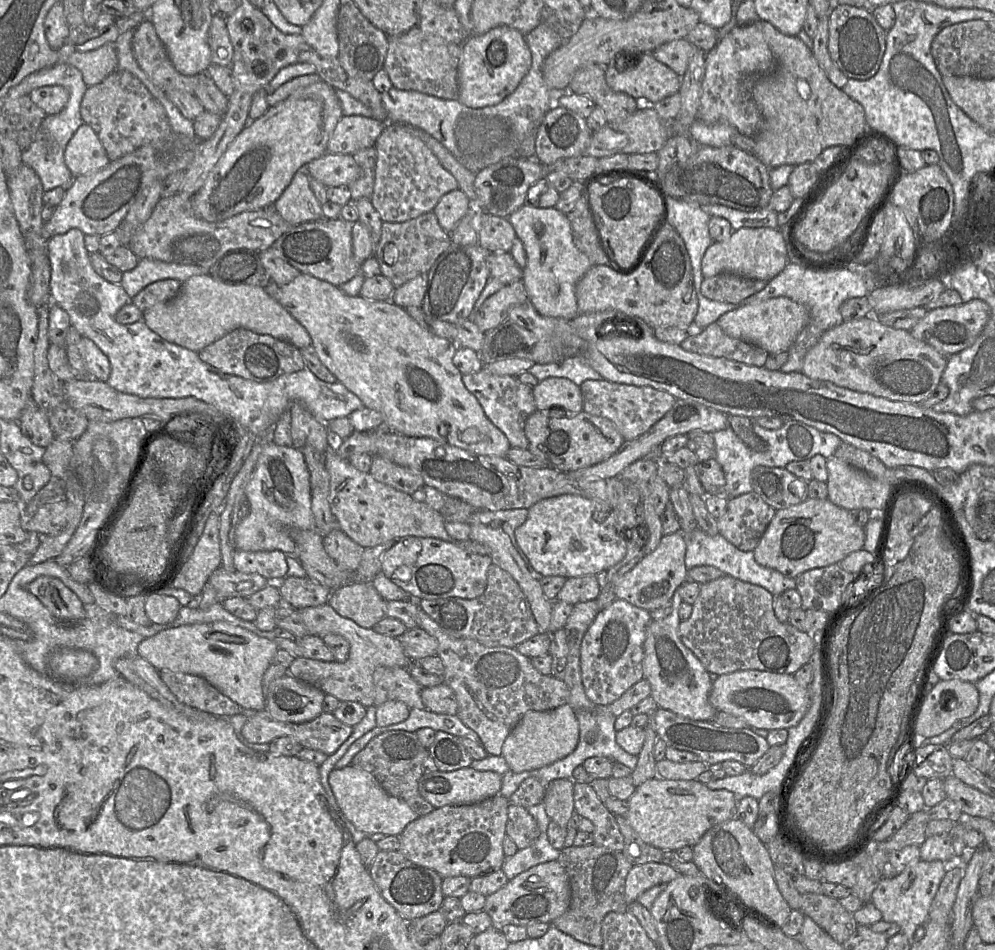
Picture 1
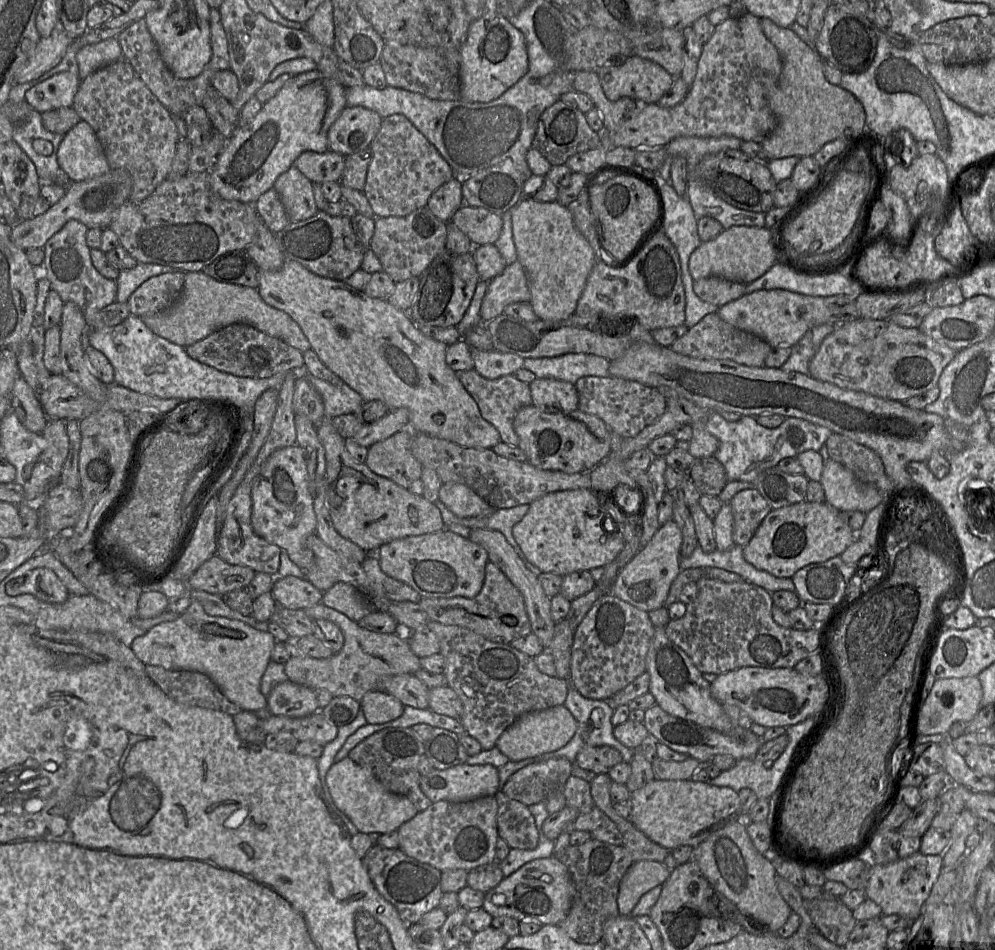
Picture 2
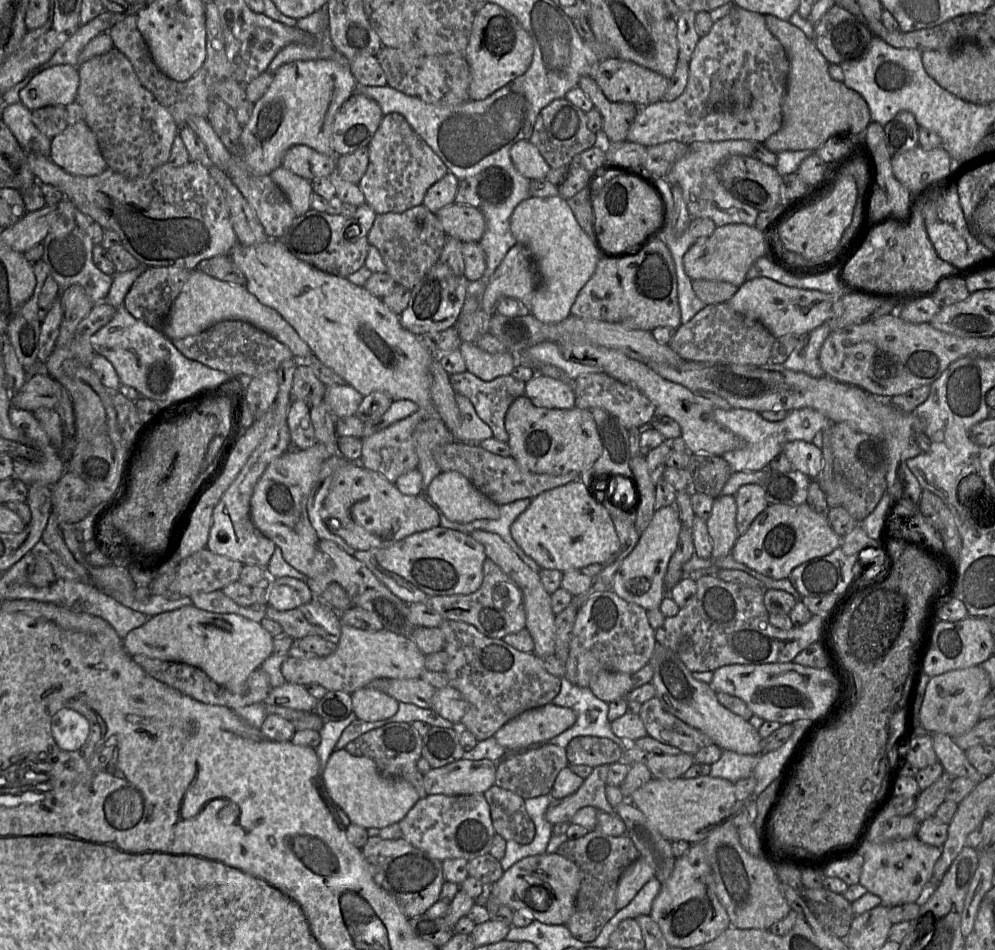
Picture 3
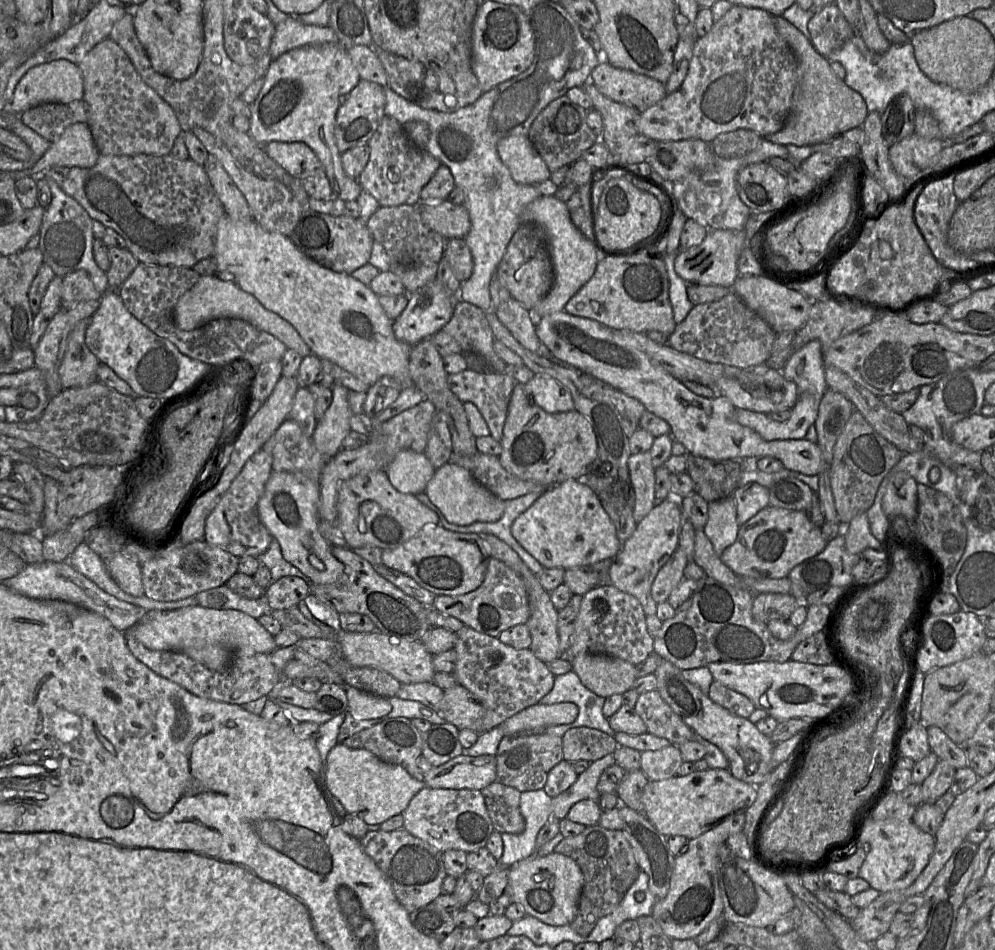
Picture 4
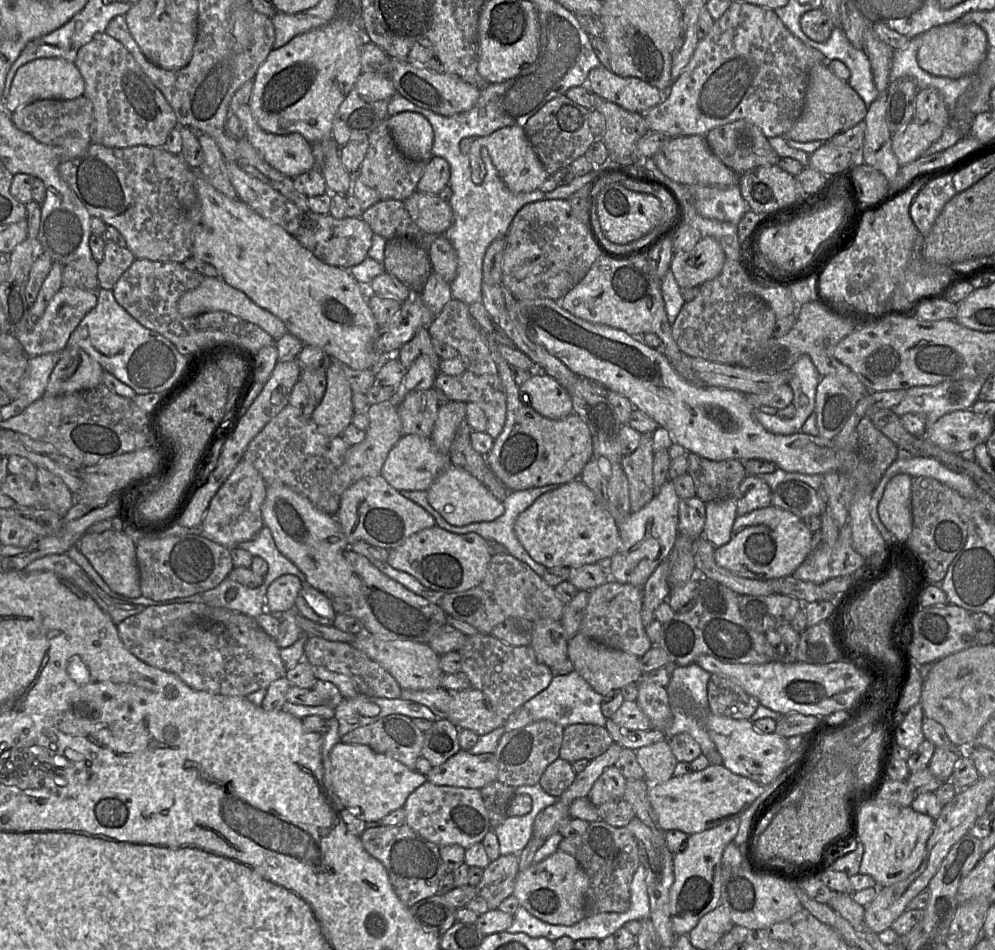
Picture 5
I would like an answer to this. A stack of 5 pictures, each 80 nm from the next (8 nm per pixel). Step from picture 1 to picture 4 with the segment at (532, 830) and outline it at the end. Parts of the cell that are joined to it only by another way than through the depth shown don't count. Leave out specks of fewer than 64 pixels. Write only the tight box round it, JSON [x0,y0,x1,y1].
[481,781,525,834]

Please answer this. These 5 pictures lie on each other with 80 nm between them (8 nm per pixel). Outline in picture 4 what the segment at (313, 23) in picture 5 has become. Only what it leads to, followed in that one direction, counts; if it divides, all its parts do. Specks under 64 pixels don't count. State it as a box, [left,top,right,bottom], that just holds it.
[270,16,338,61]

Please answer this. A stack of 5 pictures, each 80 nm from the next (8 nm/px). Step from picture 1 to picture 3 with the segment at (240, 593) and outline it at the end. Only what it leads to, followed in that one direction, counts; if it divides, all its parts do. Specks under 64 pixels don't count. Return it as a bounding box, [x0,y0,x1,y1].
[162,547,243,599]

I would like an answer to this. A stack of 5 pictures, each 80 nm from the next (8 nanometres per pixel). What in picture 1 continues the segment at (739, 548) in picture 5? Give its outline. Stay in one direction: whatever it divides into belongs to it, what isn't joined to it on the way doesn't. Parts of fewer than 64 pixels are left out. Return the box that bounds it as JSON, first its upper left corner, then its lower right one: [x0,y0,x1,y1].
[753,498,864,578]

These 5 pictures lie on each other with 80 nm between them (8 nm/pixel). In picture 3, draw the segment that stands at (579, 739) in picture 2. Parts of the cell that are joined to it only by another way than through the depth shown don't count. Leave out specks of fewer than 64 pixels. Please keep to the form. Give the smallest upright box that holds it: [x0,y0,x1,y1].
[543,677,635,752]

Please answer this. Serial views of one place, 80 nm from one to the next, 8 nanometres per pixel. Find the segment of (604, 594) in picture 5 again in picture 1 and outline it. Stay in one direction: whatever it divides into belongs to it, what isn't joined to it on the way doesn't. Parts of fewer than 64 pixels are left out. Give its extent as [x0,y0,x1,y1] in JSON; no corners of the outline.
[580,599,651,705]

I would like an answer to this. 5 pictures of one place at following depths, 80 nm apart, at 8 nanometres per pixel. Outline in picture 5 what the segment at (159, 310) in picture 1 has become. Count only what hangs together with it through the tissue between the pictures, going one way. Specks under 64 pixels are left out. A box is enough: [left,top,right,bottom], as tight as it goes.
[177,277,288,340]

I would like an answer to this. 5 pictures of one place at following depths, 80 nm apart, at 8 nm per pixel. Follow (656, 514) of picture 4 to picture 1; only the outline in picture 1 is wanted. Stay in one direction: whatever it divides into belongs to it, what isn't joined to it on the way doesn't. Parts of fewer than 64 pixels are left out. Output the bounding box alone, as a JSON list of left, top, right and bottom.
[615,530,687,611]

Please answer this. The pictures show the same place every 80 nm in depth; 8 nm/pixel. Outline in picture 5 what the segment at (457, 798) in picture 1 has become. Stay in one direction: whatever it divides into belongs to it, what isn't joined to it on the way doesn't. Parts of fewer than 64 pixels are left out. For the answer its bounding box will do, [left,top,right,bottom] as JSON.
[426,749,497,789]

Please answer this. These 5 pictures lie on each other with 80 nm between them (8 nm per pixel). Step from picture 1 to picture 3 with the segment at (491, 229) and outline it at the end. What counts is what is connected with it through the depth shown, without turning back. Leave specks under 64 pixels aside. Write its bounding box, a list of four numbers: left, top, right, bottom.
[436,204,486,242]

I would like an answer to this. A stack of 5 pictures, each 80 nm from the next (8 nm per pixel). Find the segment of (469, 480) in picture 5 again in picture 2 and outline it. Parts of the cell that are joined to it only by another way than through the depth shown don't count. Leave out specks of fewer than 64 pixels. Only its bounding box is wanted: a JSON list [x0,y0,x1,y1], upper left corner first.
[438,483,496,518]

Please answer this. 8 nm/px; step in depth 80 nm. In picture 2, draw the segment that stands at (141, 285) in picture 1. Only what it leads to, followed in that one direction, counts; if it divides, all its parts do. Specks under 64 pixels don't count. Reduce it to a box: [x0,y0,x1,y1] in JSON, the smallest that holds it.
[115,263,178,302]

